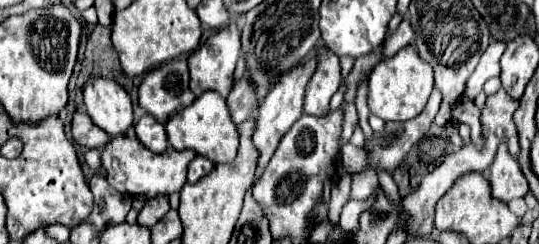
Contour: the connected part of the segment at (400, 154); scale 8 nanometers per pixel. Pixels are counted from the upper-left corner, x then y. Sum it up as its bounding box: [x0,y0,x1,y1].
[365,91,441,173]

